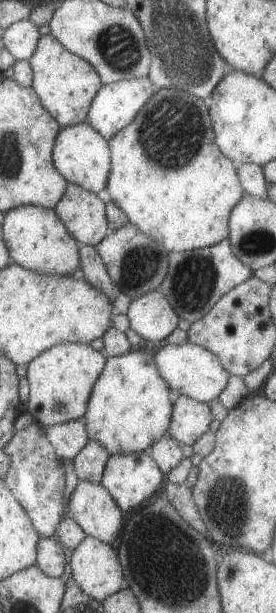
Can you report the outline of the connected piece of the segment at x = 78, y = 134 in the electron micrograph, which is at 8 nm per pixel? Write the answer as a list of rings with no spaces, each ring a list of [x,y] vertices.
[[[79,123],[62,129],[54,148],[54,161],[57,170],[67,182],[81,185],[93,193],[107,188],[112,169],[111,145],[91,123]]]

